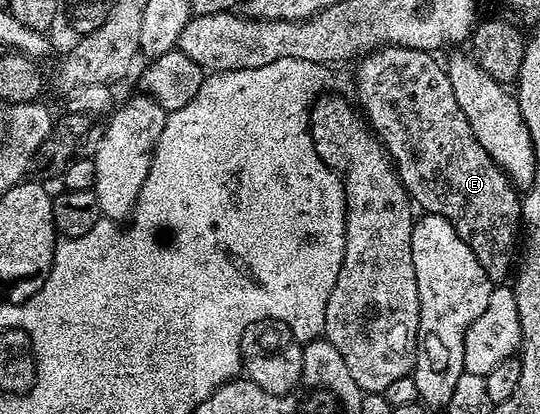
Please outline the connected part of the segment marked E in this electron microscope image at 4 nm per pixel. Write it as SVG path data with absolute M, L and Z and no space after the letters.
M385 45L368 52L355 69L358 104L375 136L382 141L412 202L418 208L420 205L424 214L436 213L445 218L453 231L465 239L469 251L477 255L477 263L485 267L485 275L489 275L492 283L503 283L512 276L517 261L523 220L521 193L507 178L507 173L489 157L489 151L477 143L477 135L473 135L473 127L469 127L461 103L457 103L453 95L453 83L449 83L444 62L435 57L438 56L434 52L400 45Z

